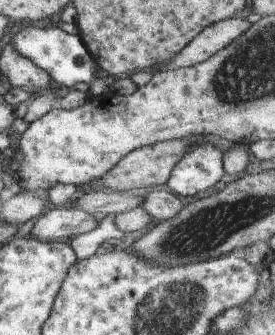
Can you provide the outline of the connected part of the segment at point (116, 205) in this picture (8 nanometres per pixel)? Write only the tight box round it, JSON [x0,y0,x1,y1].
[66,191,142,221]

